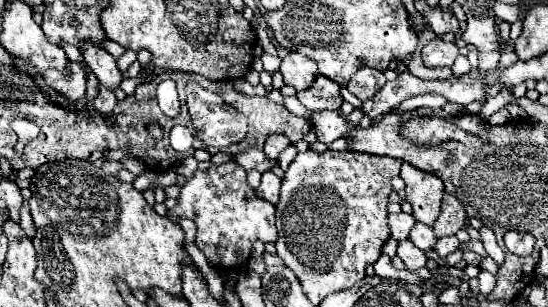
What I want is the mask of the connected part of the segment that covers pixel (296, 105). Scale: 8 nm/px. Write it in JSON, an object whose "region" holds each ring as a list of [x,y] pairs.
{"region":[[[295,96],[285,98],[285,108],[287,108],[291,114],[303,116],[307,118],[307,120],[313,120],[313,112],[306,109]]]}

